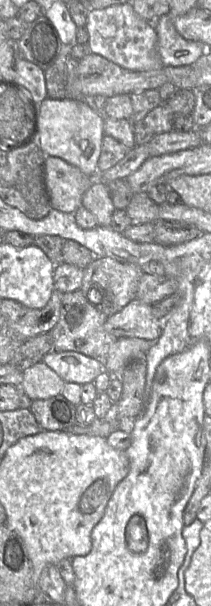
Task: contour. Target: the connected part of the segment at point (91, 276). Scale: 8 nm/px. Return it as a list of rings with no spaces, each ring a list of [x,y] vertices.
[[[112,258],[96,259],[84,269],[80,290],[87,297],[91,289],[102,292],[101,302],[95,305],[106,316],[110,316],[136,299],[142,267],[123,263]]]

